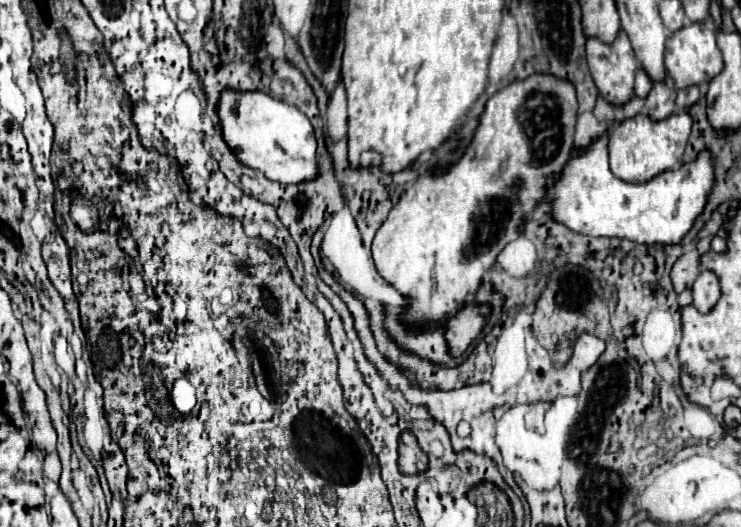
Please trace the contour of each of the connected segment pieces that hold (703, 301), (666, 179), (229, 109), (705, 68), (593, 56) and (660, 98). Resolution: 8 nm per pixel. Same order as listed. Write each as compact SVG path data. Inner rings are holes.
M704 270L692 286L692 306L698 312L710 312L720 298L720 284L714 272Z
M608 134L600 136L580 158L570 158L560 180L548 190L548 200L552 200L552 216L556 222L568 226L574 232L588 236L616 236L628 238L638 244L678 244L682 236L692 228L696 216L704 210L714 184L714 162L710 152L700 152L690 164L682 164L678 170L662 172L644 184L630 184L616 178L608 166Z
M226 88L220 94L216 110L224 142L244 166L260 170L266 178L282 184L300 184L318 176L314 130L310 120L298 108L260 90L232 92Z
M696 22L680 28L678 32L672 34L672 40L666 42L666 70L668 76L674 80L676 88L686 88L692 84L702 84L712 80L712 76L718 76L724 68L722 52L716 44L716 34L714 28L706 22Z
M620 30L616 42L612 42L610 46L600 42L598 38L588 38L586 42L586 58L588 58L588 68L590 68L590 74L594 78L594 84L600 92L600 96L614 104L614 106L622 106L626 102L630 102L634 98L634 74L636 74L636 68L640 66L636 56L634 56L634 50L630 46L630 40L626 36L626 32Z
M656 82L646 98L646 110L650 120L664 120L664 116L670 116L676 106L674 100L676 92L670 90L664 82Z

